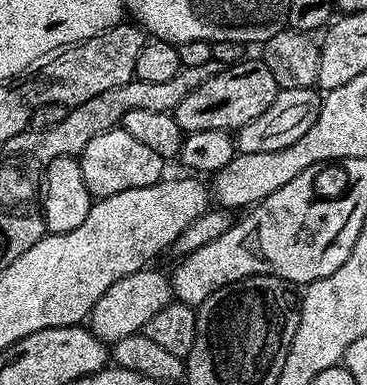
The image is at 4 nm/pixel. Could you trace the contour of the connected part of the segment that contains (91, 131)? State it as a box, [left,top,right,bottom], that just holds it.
[32,64,215,163]

